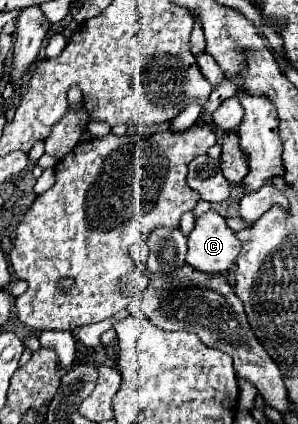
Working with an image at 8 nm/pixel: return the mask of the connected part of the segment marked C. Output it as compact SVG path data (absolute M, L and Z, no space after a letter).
M208 211L196 219L194 231L188 235L188 253L186 253L188 265L192 265L194 269L200 269L208 275L226 275L234 267L238 255L240 255L240 241L236 237L236 233L226 225L222 215Z

